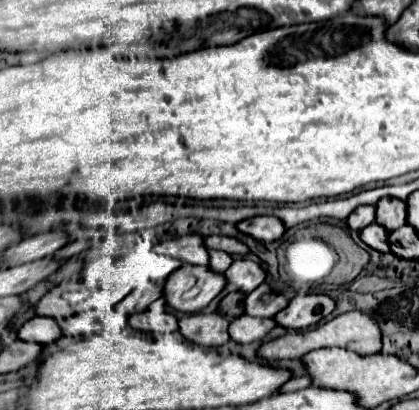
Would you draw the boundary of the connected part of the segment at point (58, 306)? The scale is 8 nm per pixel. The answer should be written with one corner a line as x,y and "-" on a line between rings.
54,287
54,289
50,289
50,291
40,299
40,303
36,305
36,313
38,313
38,315
44,315
44,317
64,319
64,317
74,315
76,311
74,311
74,307
62,297
60,287

